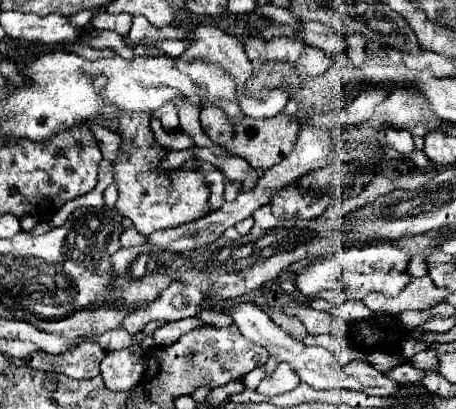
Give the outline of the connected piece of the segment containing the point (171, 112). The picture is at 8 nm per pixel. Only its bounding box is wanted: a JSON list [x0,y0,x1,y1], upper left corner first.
[152,103,179,133]

